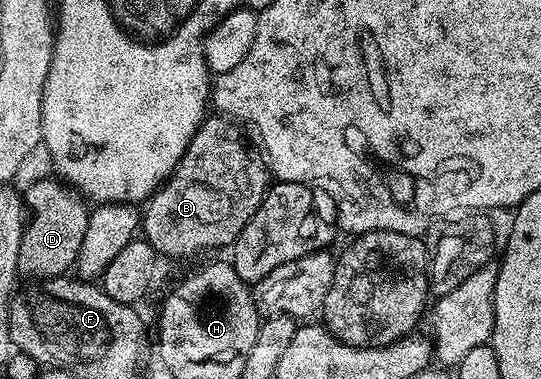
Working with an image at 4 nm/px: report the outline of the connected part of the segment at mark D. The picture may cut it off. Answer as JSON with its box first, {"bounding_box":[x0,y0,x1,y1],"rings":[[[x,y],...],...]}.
{"bounding_box":[19,176,90,280],"rings":[[[54,176],[36,179],[24,190],[24,201],[30,215],[20,240],[19,275],[23,279],[30,278],[26,280],[63,277],[69,271],[66,269],[77,263],[84,232],[88,232],[90,210],[87,203],[65,181]]]}

